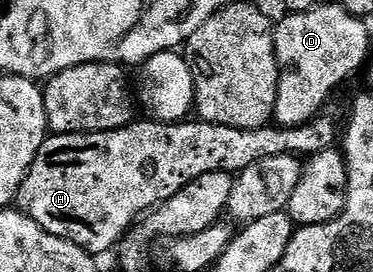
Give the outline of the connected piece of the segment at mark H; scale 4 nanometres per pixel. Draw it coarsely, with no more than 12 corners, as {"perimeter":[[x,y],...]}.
{"perimeter":[[136,119],[57,133],[17,205],[107,253],[190,181],[336,148],[298,128]]}

